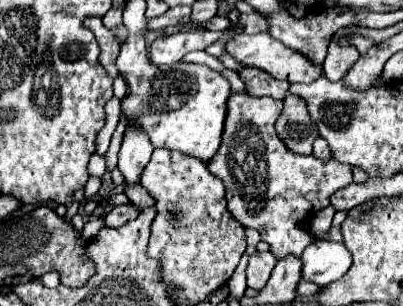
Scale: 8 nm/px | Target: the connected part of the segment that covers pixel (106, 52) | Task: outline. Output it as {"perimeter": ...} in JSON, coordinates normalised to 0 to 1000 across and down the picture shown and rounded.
{"perimeter":[[[213,59],[208,65],[208,85],[223,92],[233,111],[238,111],[238,131],[243,131],[243,150],[248,150],[248,209],[258,216],[258,229],[283,255],[293,248],[293,229],[288,229],[288,190],[293,190],[293,170],[298,170],[298,150],[293,137],[283,131],[278,105],[253,78],[253,59]]]}

